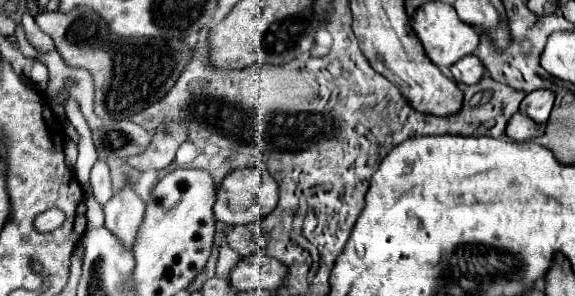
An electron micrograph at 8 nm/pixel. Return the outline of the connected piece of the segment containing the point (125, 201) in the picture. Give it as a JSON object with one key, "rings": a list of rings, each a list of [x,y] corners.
{"rings":[[[125,186],[113,194],[113,198],[103,206],[105,226],[119,238],[125,240],[127,248],[133,248],[137,228],[141,226],[145,214],[145,202],[137,196],[133,186]]]}

